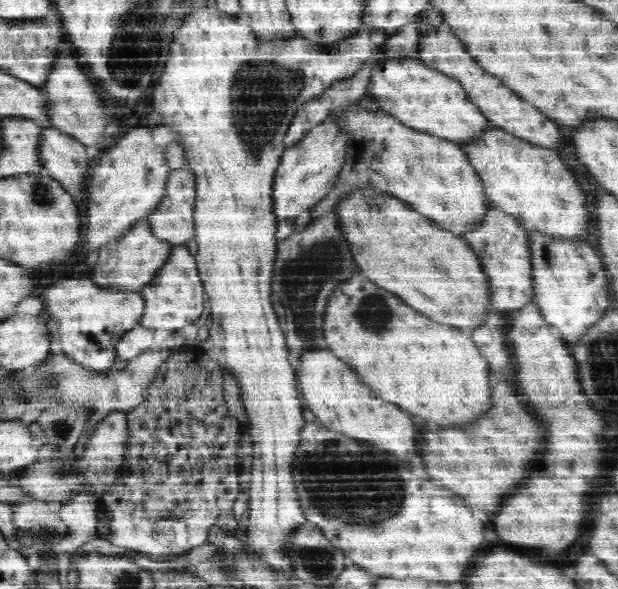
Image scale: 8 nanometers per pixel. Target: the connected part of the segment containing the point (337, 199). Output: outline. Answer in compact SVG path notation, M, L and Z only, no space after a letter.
M348 107L337 109L335 112L343 112L344 120L347 120L348 131L352 133L347 164L344 165L343 172L340 172L334 189L314 205L312 218L328 212L329 209L334 208L356 192L381 191L394 196L397 200L404 200L406 205L428 216L430 220L434 220L434 224L438 224L440 228L450 230L462 237L475 232L484 225L484 220L488 218L493 209L492 201L487 194L483 177L471 164L466 148L462 148L461 144L416 130L416 128L408 128L406 123L386 112L374 114L368 111L350 111L348 114Z

